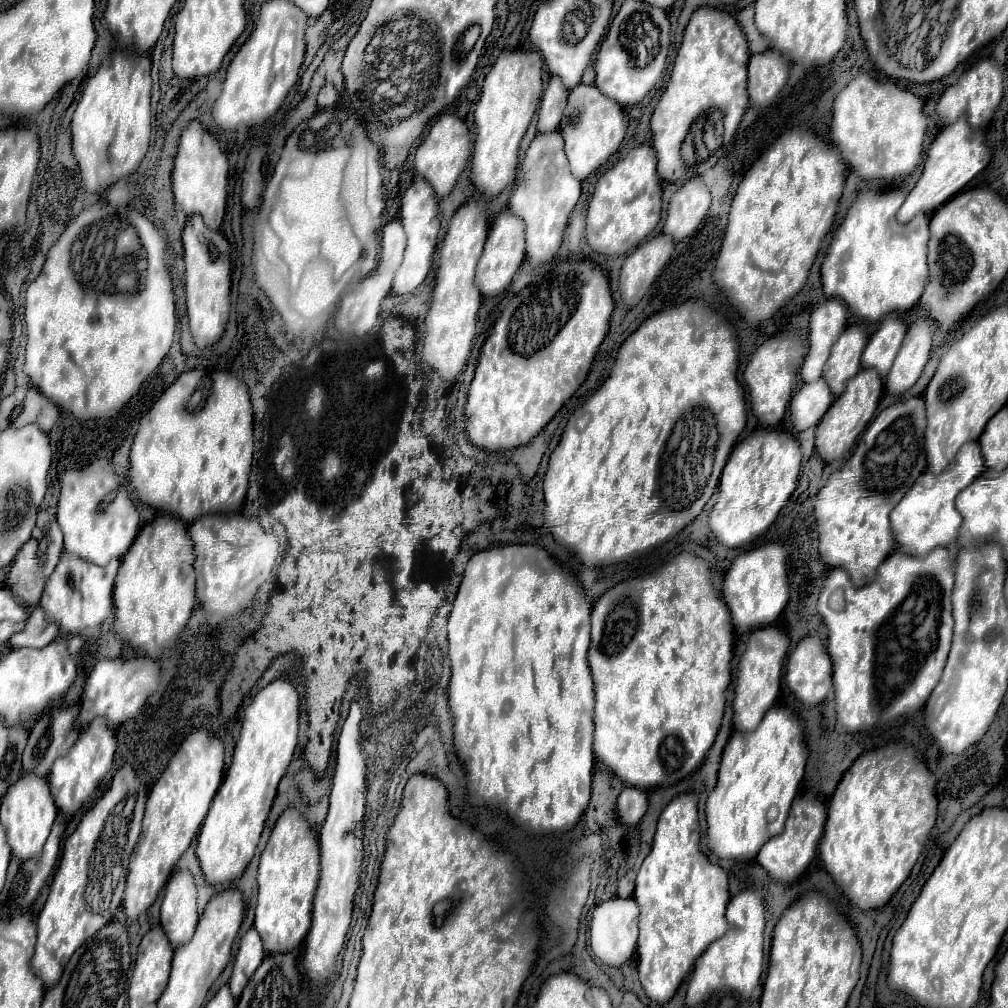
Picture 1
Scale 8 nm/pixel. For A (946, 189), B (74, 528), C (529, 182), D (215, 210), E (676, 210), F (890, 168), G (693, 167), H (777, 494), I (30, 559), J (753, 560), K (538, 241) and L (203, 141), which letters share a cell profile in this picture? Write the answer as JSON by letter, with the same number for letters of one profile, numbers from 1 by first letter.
{"A":1,"B":2,"C":3,"D":4,"E":5,"F":6,"G":7,"H":8,"I":9,"J":10,"K":3,"L":4}

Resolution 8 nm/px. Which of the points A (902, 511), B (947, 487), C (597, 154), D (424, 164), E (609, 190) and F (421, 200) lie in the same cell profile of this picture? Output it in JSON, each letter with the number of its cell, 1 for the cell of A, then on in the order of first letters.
{"A":1,"B":1,"C":2,"D":3,"E":4,"F":5}

